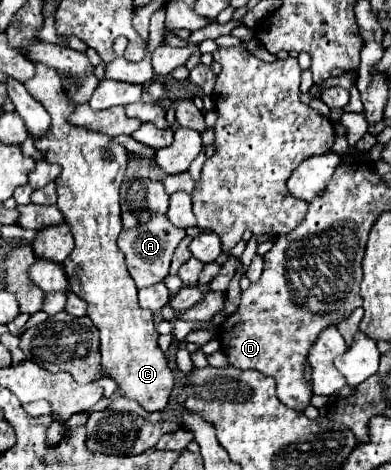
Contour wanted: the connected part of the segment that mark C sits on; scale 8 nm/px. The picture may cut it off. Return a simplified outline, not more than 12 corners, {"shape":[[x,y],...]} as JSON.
{"shape":[[56,69],[24,87],[52,117],[62,263],[100,331],[102,375],[148,413],[174,373],[116,239],[126,149],[68,123]]}

